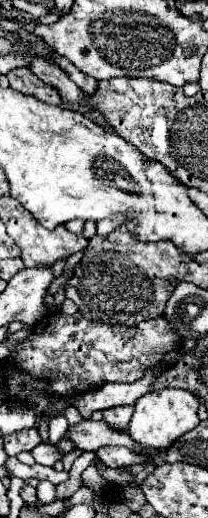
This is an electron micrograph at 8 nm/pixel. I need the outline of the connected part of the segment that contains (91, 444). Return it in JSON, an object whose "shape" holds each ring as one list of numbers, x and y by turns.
{"shape":[[105,419,101,421,83,421,75,427,69,427,69,431,65,433,65,437,69,437,77,449,83,449,83,451,97,451,99,447,129,447,129,449,135,449,139,447,129,431,119,431,119,429,113,429,107,425]]}

